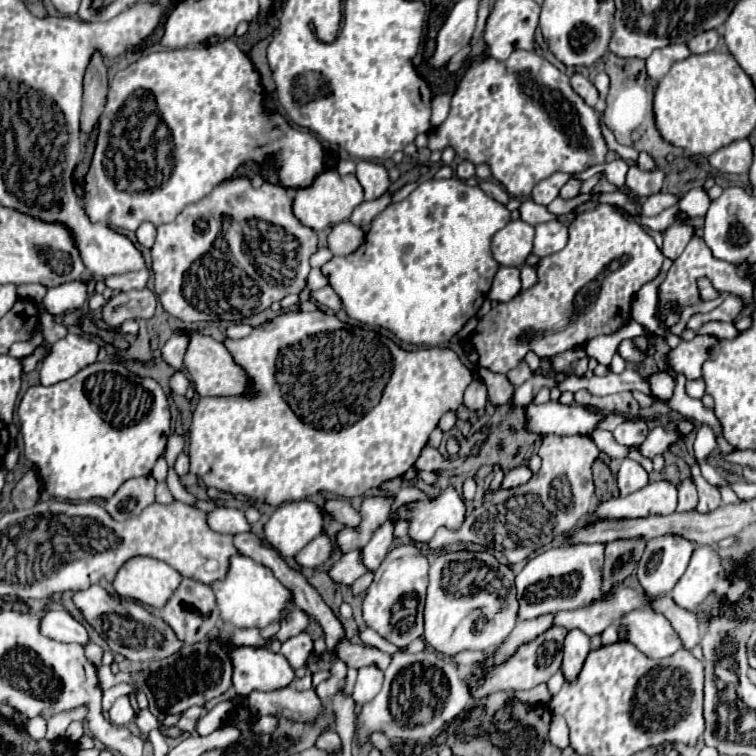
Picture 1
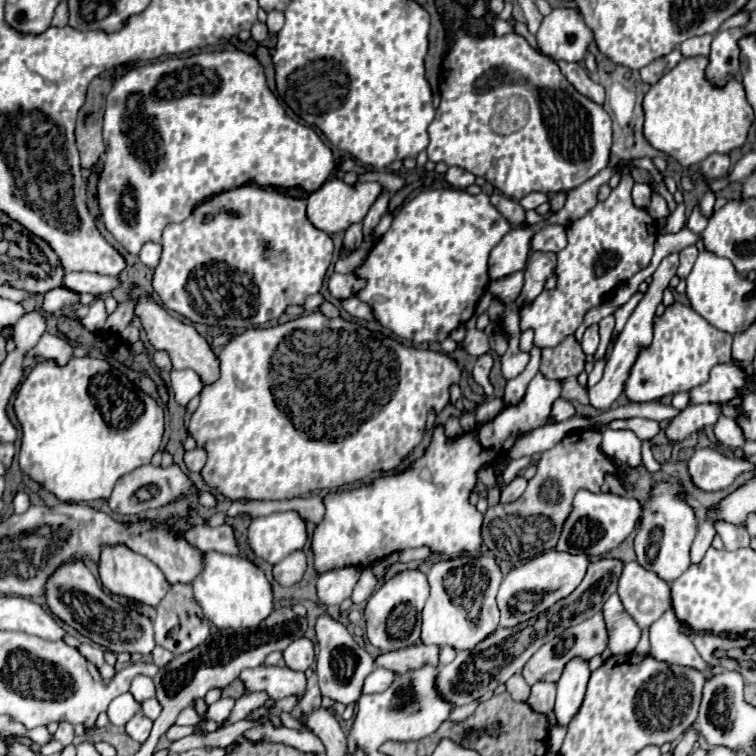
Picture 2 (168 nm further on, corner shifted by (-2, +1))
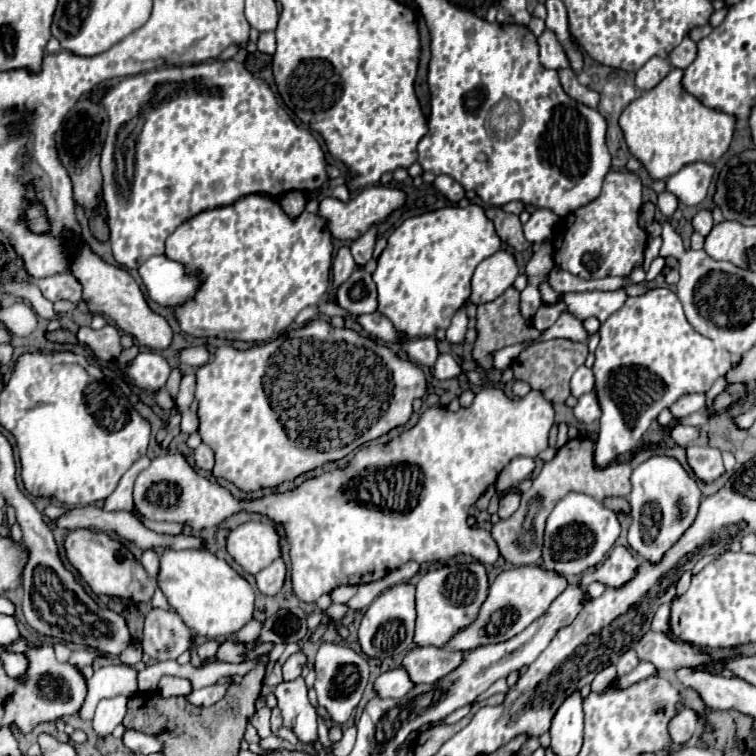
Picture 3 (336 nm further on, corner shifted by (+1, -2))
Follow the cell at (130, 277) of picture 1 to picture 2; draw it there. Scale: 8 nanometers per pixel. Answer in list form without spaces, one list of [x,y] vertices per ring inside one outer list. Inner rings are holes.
[[[68,272],[64,274],[64,286],[76,294],[106,294],[120,286],[118,278],[114,276],[100,276],[90,272]]]

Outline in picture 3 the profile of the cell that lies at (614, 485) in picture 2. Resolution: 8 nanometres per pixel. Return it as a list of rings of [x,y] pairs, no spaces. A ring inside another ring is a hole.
[[[609,497],[609,499],[605,499],[603,503],[605,503],[611,511],[615,511],[615,513],[619,513],[619,511],[629,513],[629,503],[627,503],[627,499],[623,499],[623,497]]]

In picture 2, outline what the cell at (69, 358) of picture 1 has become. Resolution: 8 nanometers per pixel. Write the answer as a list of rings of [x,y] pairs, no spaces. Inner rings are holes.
[[[44,334],[40,338],[40,342],[28,352],[28,356],[42,356],[42,358],[52,358],[58,364],[66,364],[72,358],[72,348],[66,340],[52,336],[52,334]]]

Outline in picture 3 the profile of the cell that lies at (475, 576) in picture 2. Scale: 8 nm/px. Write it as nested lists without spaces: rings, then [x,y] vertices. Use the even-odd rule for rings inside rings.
[[[479,561],[469,565],[445,565],[433,571],[427,571],[417,583],[417,627],[415,627],[415,643],[417,645],[433,645],[443,647],[453,639],[453,635],[473,619],[477,619],[477,611],[481,603],[485,603],[489,593],[487,571]]]

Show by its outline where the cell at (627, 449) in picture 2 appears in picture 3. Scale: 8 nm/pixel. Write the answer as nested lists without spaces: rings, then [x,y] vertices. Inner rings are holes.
[[[653,289],[641,297],[629,297],[625,305],[601,325],[599,335],[601,341],[595,349],[593,365],[595,391],[603,411],[599,437],[595,443],[595,463],[599,467],[607,467],[619,457],[633,453],[639,447],[643,433],[665,407],[671,407],[685,393],[707,393],[711,385],[731,367],[729,351],[717,347],[711,339],[705,339],[689,327],[683,305],[671,289]]]

